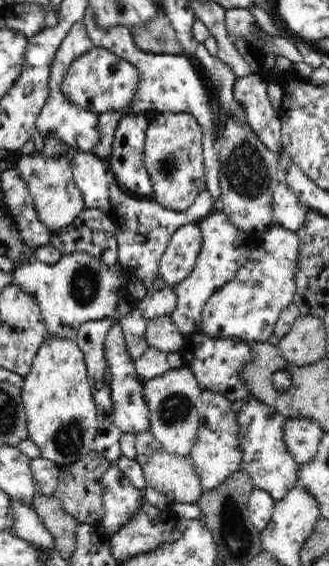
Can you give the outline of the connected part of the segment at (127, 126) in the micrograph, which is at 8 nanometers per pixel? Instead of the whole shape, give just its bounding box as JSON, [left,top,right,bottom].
[106,114,153,197]

